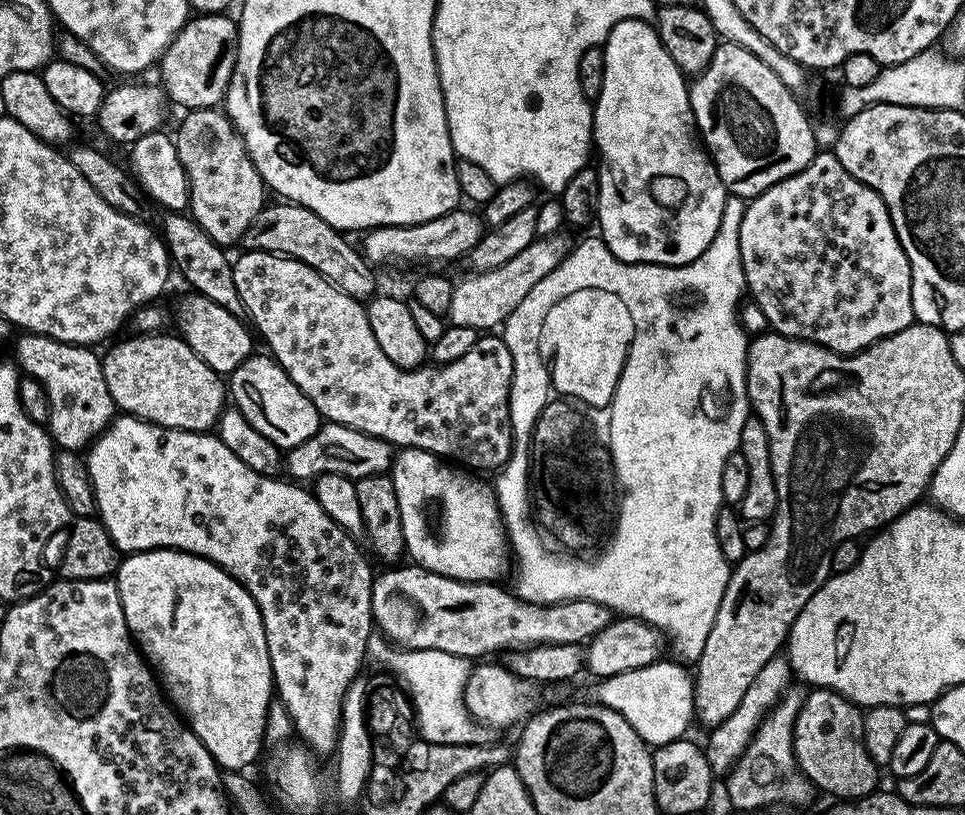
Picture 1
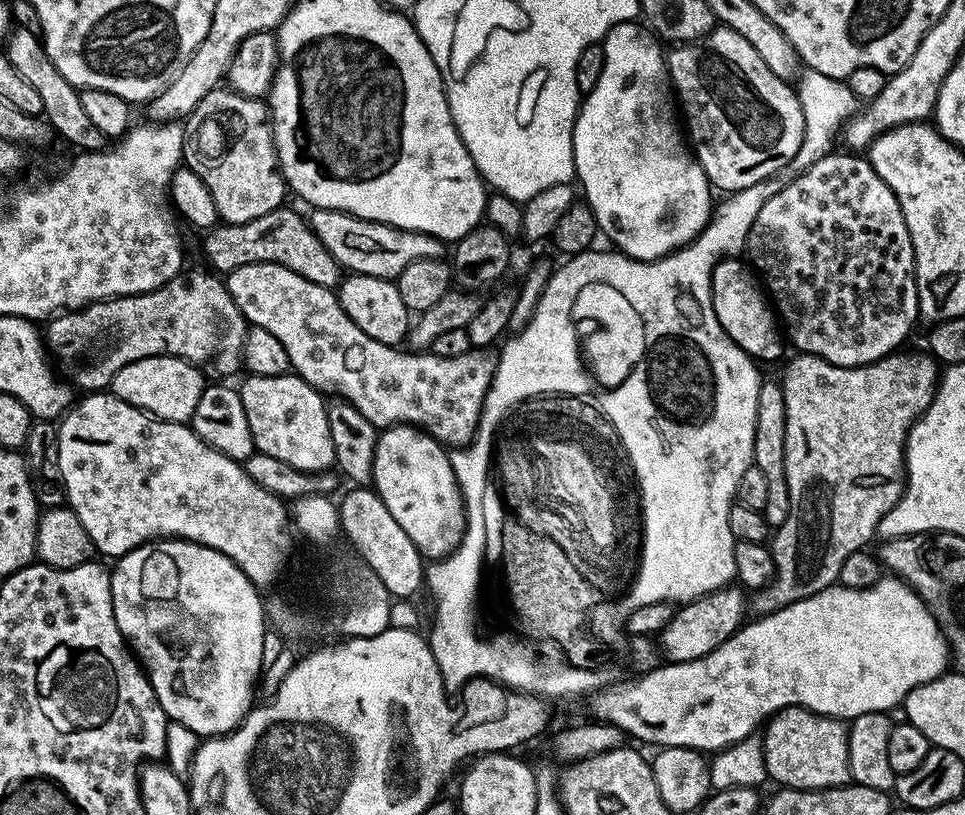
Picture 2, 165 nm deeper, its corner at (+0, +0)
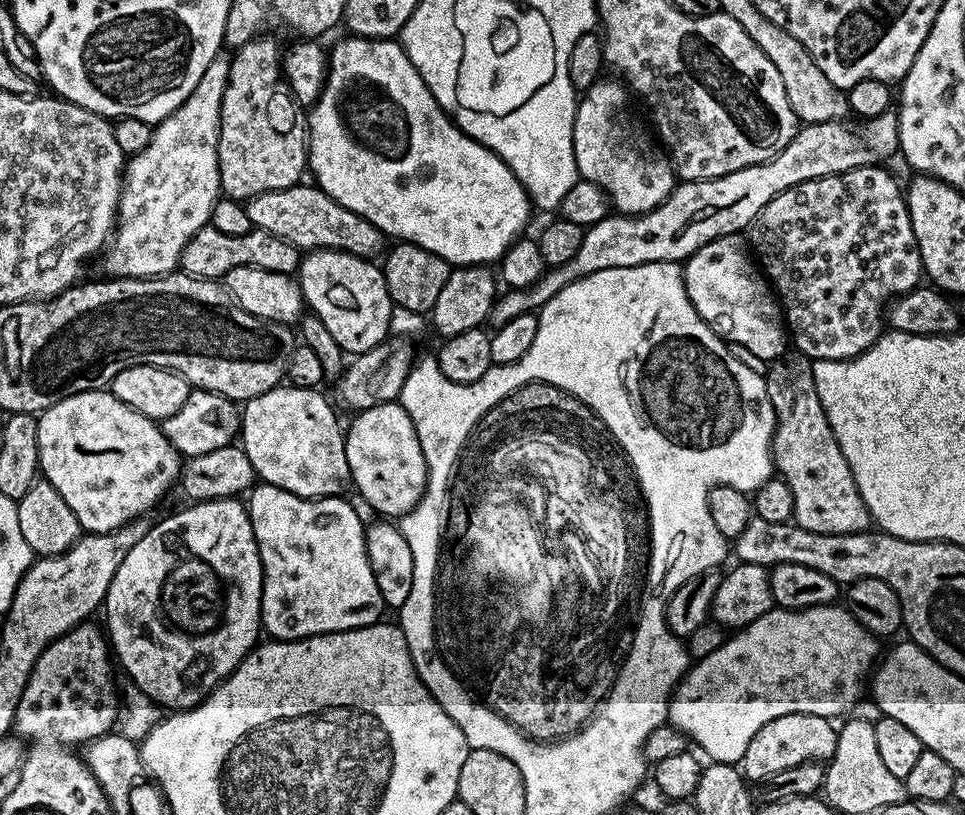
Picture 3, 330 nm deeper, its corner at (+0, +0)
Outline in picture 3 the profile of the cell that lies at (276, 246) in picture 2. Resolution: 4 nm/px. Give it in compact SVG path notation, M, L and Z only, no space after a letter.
M206 226L198 230L198 234L190 238L190 242L186 242L180 255L179 267L189 276L197 276L200 280L219 281L238 266L265 268L271 272L292 274L299 269L301 263L301 249L269 232L253 230L244 236L227 236L214 227Z

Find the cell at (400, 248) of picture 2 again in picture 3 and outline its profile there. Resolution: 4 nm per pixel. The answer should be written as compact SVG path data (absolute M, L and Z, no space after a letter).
M301 182L292 188L258 194L247 201L246 209L253 229L274 234L301 250L349 252L361 256L363 260L372 260L386 248L386 237L378 226L346 210L346 206L334 202L334 198L327 196L312 182Z

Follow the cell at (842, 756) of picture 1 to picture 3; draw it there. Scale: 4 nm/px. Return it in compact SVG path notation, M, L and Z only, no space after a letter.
M786 714L782 718L774 718L774 722L766 722L766 726L762 726L762 730L750 738L750 746L746 746L742 761L745 780L767 782L774 774L778 774L778 770L790 770L790 766L811 760L831 760L836 749L837 731L837 725L829 717L818 714Z

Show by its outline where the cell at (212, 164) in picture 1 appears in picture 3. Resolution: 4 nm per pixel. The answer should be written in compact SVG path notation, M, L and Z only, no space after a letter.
M264 39L251 40L235 49L220 107L220 190L227 199L239 202L301 183L300 175L305 175L308 162L308 129L282 75L282 48Z

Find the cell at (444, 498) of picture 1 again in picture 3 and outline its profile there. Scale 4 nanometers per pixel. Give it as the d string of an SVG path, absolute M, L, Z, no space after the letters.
M398 402L373 403L363 410L365 412L358 413L349 428L347 425L344 438L351 483L374 511L384 515L381 517L404 517L420 503L428 484L428 466L419 446L414 422Z

